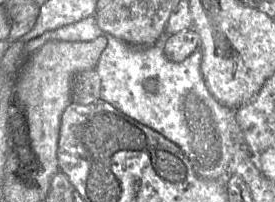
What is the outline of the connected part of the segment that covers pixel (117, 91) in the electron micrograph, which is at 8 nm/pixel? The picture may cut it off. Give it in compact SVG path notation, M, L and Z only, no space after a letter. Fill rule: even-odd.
M95 16L46 32L42 36L26 42L25 48L29 56L49 41L89 42L101 36L107 39L107 46L103 50L95 69L101 78L100 98L177 145L189 159L198 176L207 180L222 180L226 183L230 175L229 166L233 155L237 150L247 148L247 145L236 120L236 110L219 103L205 84L200 71L202 53L199 48L184 61L175 63L166 58L162 41L150 46L135 46L125 43L103 31L98 26Z

